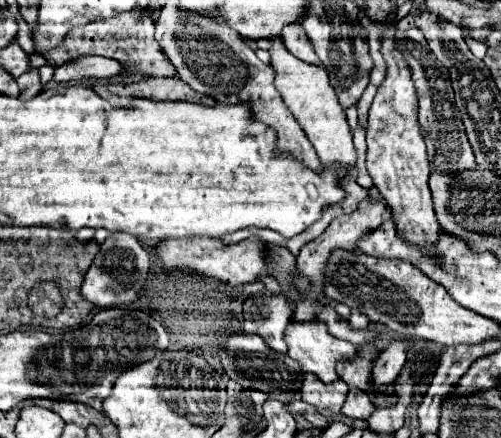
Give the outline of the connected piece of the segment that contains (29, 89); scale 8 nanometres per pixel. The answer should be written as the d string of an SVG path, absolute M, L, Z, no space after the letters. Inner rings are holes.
M30 69L26 71L22 77L16 79L18 85L20 85L20 95L24 99L30 99L34 97L36 93L42 91L42 83L40 83L40 75L38 75L38 69Z

